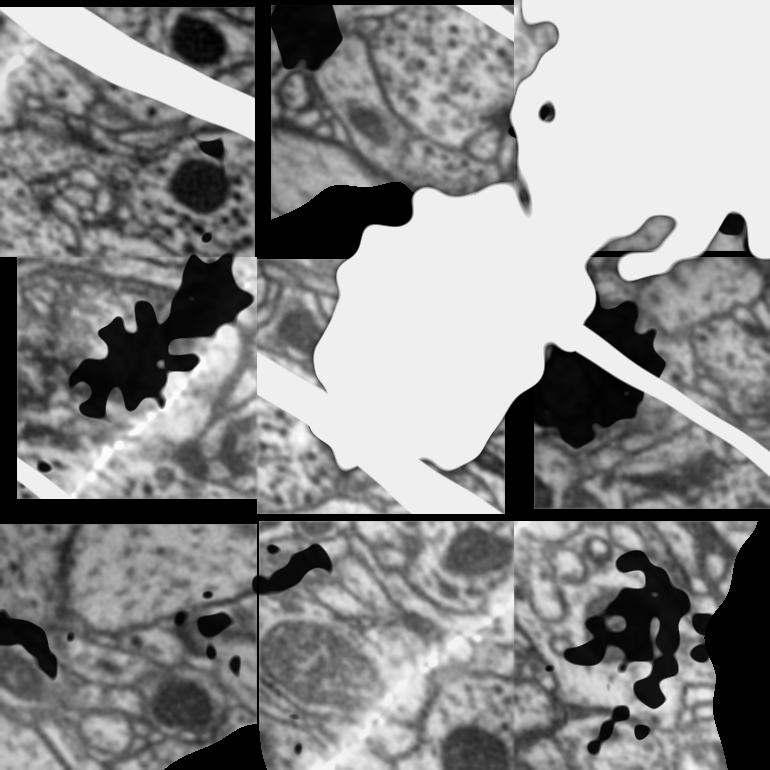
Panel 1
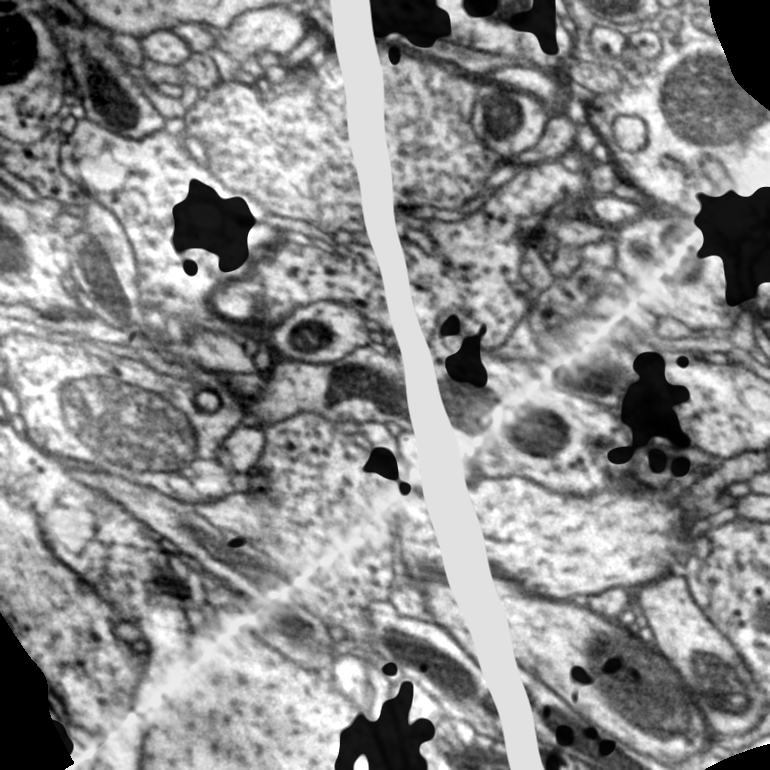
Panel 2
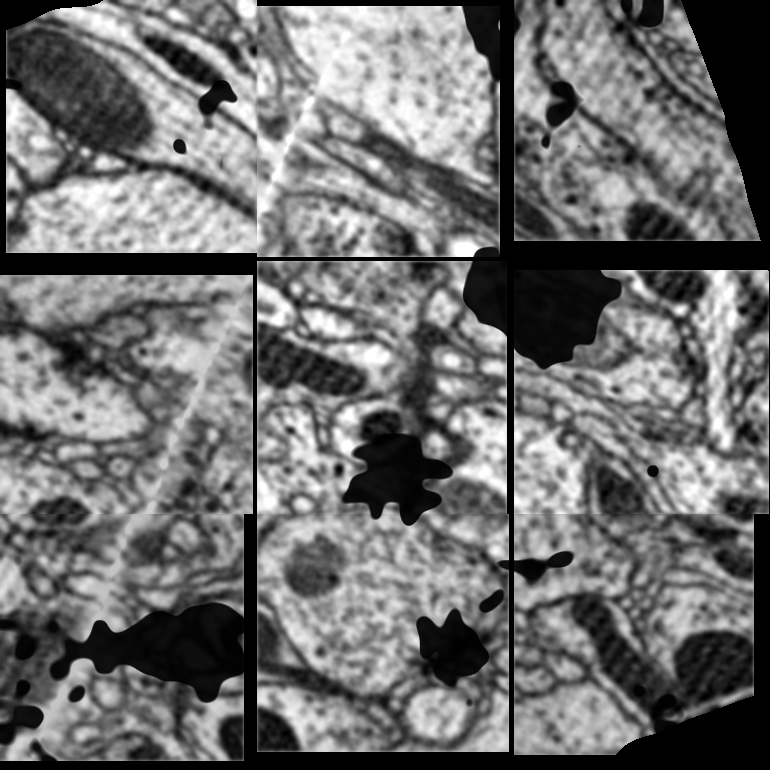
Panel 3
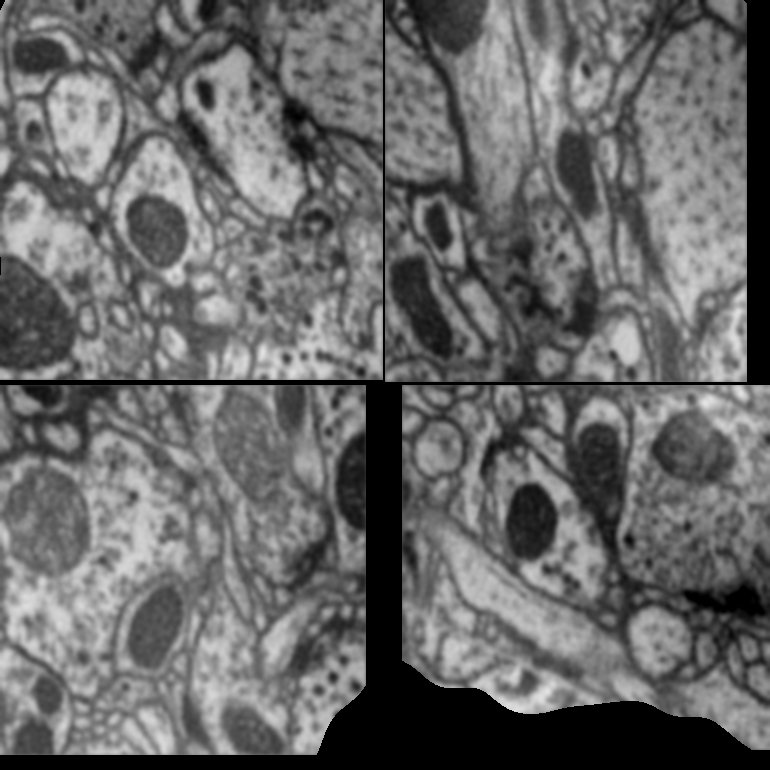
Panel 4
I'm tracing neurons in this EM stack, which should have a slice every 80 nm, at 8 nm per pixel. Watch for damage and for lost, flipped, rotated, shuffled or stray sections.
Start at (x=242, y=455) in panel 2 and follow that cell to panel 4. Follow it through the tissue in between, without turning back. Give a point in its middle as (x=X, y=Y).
(x=552, y=362)

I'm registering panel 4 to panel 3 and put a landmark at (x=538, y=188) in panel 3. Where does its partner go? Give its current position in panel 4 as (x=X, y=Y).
(x=701, y=373)

